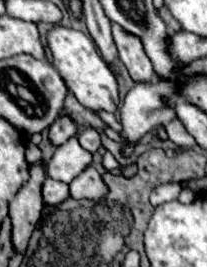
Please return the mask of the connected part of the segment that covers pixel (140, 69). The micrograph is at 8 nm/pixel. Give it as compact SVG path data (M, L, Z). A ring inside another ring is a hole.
M117 23L111 25L111 33L113 33L113 41L117 45L117 53L119 53L119 61L127 67L131 79L135 83L149 83L155 73L153 73L153 67L151 67L151 61L147 59L143 47L141 47L141 41L123 31Z

